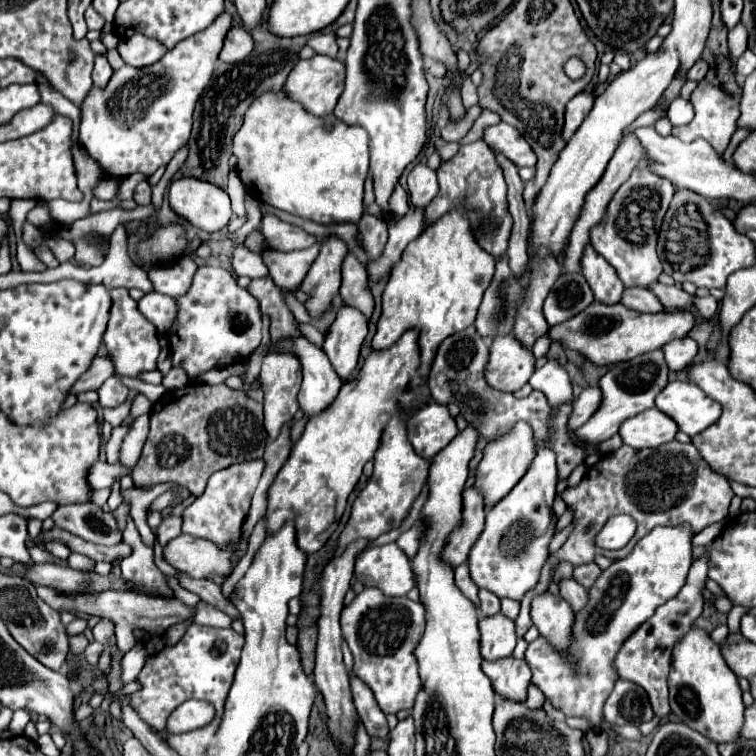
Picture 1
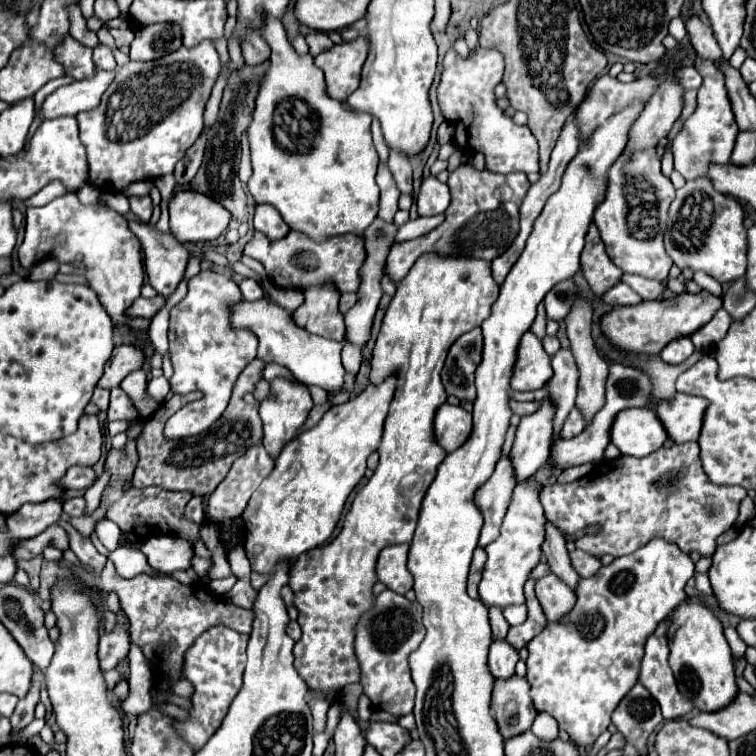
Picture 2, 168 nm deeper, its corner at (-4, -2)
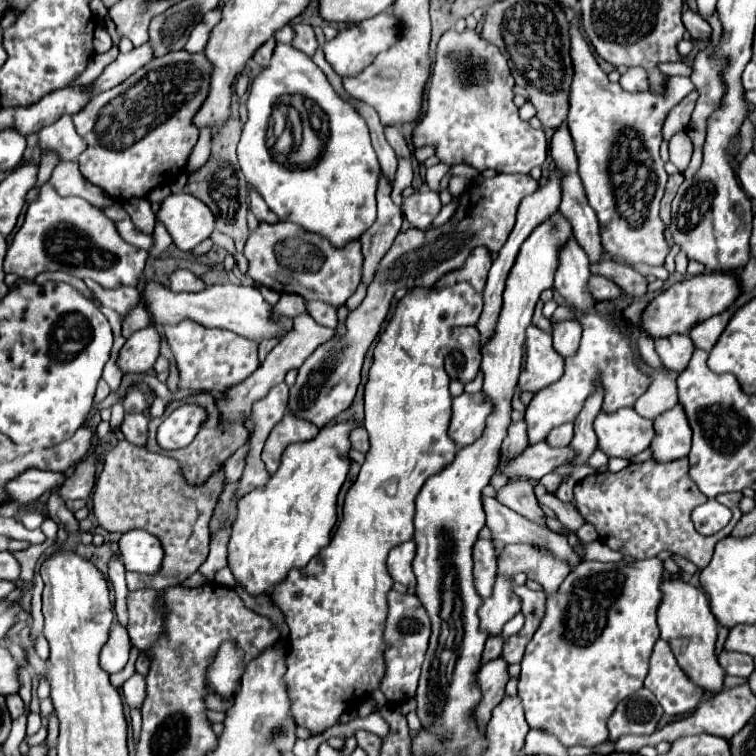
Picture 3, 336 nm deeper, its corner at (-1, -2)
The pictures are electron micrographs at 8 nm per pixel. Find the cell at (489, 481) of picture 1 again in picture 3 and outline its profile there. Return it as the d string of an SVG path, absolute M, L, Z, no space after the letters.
M591 311L585 317L581 317L579 323L583 327L581 345L579 345L575 357L565 359L563 377L559 381L551 383L549 387L537 391L525 411L529 445L545 441L551 429L555 429L561 423L573 421L577 417L577 413L583 407L583 401L593 391L593 379L597 373L601 375L601 383L605 387L605 399L603 399L605 413L617 411L619 407L633 407L637 397L649 385L649 379L633 365L633 347L631 347L629 339L619 333L619 329L611 323L609 317L603 317L595 311Z

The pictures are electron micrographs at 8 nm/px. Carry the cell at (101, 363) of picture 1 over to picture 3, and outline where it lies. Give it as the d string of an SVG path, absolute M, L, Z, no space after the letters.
M155 327L133 333L119 351L117 367L123 373L147 373L159 355L161 337Z

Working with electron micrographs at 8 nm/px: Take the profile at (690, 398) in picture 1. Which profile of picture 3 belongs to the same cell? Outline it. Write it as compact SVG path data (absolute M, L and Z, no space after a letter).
M681 405L661 413L655 419L655 439L651 443L653 457L659 461L673 461L687 457L691 449L691 427Z

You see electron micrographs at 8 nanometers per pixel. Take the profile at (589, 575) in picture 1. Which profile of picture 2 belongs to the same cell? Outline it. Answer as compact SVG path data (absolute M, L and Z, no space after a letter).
M574 549L570 553L570 561L572 561L572 567L574 571L580 575L580 577L590 577L594 575L598 569L600 569L600 559L596 559L594 555L586 555L584 551L578 551Z

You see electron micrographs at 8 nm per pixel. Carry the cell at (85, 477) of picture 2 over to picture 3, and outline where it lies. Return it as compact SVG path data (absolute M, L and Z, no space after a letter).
M27 469L19 479L13 479L13 483L7 483L7 491L15 495L13 501L27 503L31 499L41 497L43 493L51 493L53 489L61 487L67 477L63 473L53 471L41 471L41 469Z

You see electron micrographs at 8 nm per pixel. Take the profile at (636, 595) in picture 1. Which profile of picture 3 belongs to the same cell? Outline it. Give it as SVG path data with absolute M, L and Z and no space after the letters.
M657 557L631 563L583 561L567 575L557 595L547 597L545 617L527 645L519 675L519 697L523 701L529 727L541 727L549 731L565 747L597 747L609 737L607 719L621 699L643 687L649 655L655 641L659 639L657 609L663 599L663 573L663 561Z

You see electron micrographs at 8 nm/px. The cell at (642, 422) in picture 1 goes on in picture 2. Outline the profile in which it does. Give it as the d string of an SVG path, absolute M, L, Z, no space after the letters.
M638 407L620 411L610 431L610 441L622 455L646 457L666 443L666 431L654 411Z

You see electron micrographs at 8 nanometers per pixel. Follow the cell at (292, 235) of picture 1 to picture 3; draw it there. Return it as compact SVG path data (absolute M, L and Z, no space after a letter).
M251 189L251 195L249 195L249 207L251 207L253 215L257 217L257 221L271 223L271 225L279 223L277 215L267 207L267 203L265 203L265 201L259 197L259 193L257 193L257 191L253 191L253 189Z

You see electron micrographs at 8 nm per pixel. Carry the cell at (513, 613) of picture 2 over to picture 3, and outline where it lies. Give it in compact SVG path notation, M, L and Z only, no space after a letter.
M517 613L513 619L509 619L509 623L505 623L505 627L503 627L503 635L505 635L505 637L515 635L521 627L523 627L523 613Z

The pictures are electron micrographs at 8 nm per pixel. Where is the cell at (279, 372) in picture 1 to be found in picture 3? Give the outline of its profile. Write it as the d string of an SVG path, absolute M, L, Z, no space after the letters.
M287 411L285 417L273 427L271 435L269 435L267 441L265 441L261 459L265 461L267 471L269 471L269 473L275 473L275 471L277 471L281 453L283 453L283 449L285 449L287 445L297 443L297 441L313 439L317 433L319 433L319 429L317 429L313 423L309 423L309 421L305 421L305 419L299 419L297 415L293 415L291 411Z

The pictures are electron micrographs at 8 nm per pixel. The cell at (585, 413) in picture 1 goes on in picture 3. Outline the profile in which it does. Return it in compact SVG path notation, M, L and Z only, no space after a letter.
M563 423L549 433L547 443L551 443L551 447L567 447L571 439L573 439L573 423Z

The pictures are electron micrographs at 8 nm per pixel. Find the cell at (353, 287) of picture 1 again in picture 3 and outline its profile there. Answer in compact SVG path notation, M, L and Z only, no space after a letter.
M259 223L245 243L245 257L249 261L247 275L255 283L279 293L297 293L305 299L319 299L333 307L341 307L355 293L363 263L359 241L351 241L337 249L327 243L327 239L309 233L295 223Z

